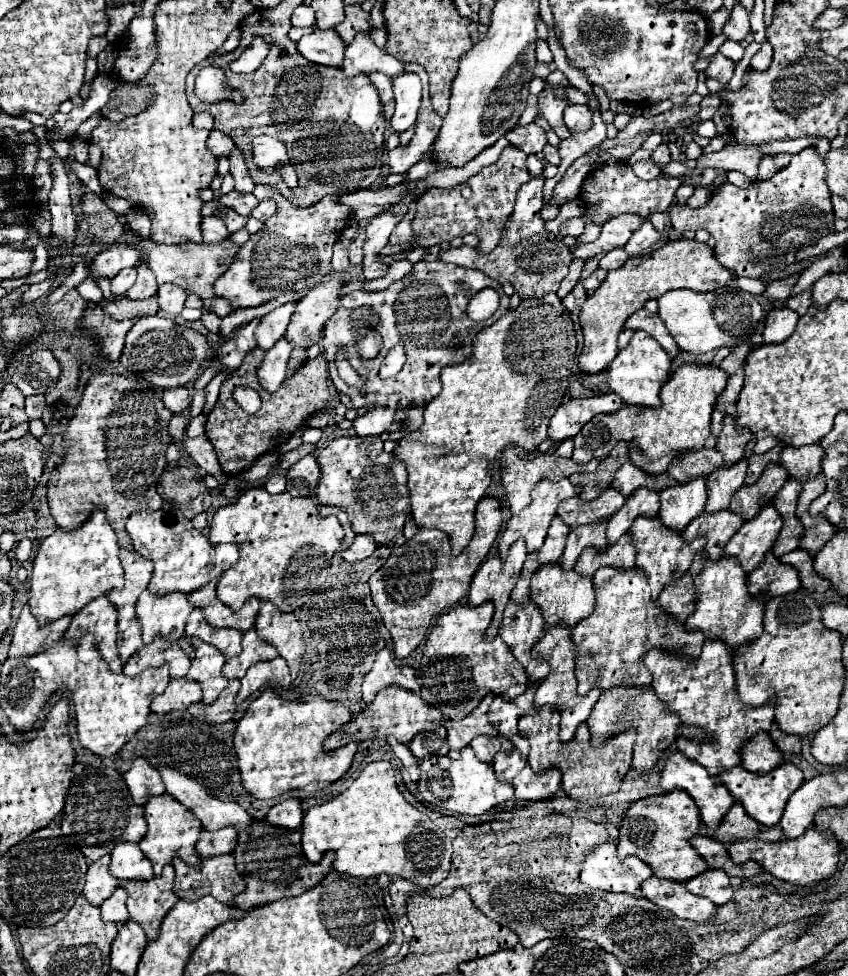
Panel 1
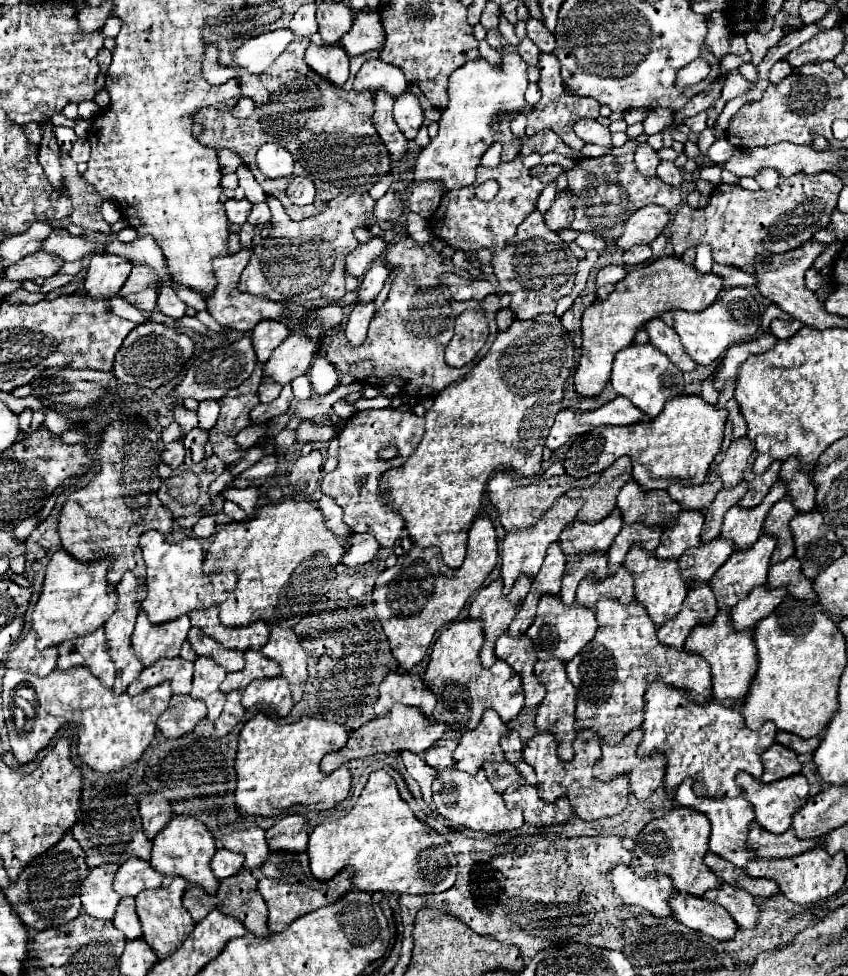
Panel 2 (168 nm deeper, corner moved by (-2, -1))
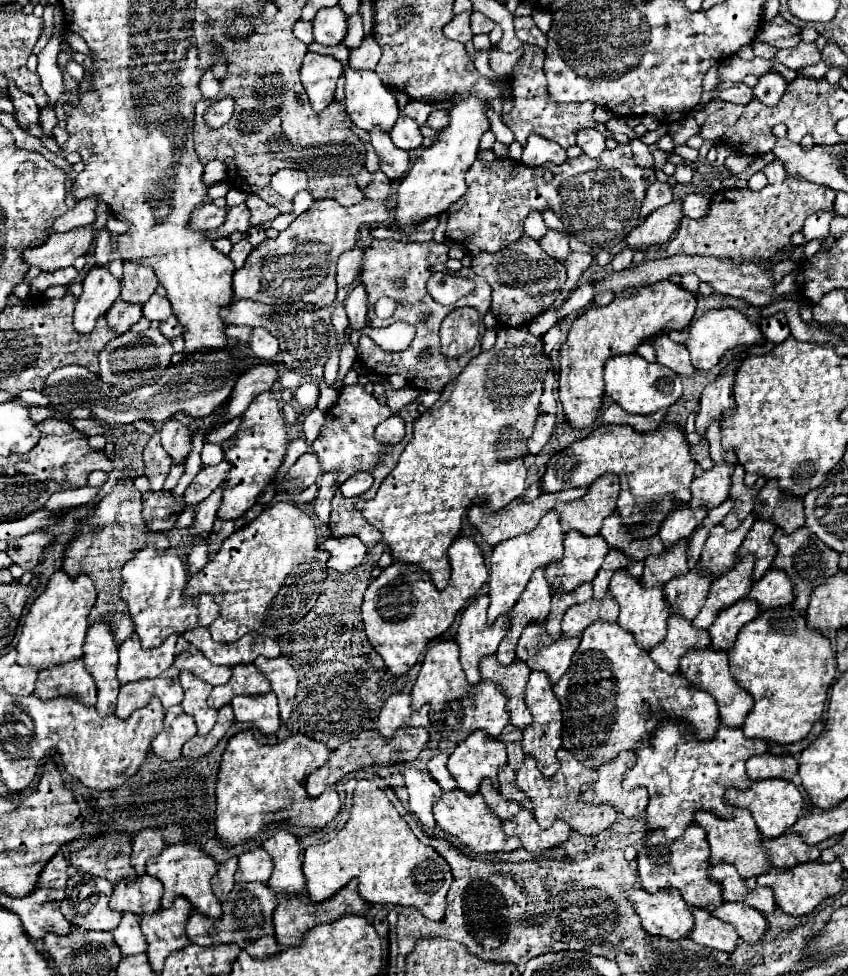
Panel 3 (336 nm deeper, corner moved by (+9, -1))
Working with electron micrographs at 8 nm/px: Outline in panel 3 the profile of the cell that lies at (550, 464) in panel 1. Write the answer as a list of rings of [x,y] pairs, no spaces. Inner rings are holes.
[[[584,487],[562,489],[562,491],[556,491],[556,493],[542,493],[542,495],[538,495],[538,497],[536,497],[534,501],[530,501],[530,503],[524,503],[524,501],[512,501],[510,505],[502,507],[502,509],[496,511],[496,513],[490,511],[486,503],[482,503],[482,505],[476,503],[476,505],[472,505],[472,507],[468,509],[468,519],[470,519],[470,523],[476,525],[476,529],[484,535],[486,543],[494,547],[496,543],[500,543],[500,541],[504,541],[504,539],[510,539],[510,537],[516,537],[516,535],[522,535],[522,533],[532,531],[532,527],[536,527],[536,523],[538,523],[550,509],[554,509],[556,503],[580,499],[584,493],[586,493]]]

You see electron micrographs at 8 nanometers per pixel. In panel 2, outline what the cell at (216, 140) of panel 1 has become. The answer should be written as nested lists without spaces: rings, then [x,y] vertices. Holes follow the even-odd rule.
[[[219,149],[217,151],[217,157],[219,157],[219,163],[221,163],[223,173],[235,173],[237,167],[241,165],[241,157],[239,155],[233,155],[233,151]]]

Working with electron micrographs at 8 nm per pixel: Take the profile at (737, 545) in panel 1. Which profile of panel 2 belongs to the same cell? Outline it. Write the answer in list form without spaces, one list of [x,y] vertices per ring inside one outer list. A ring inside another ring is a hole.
[[[763,533],[751,549],[747,549],[747,551],[735,551],[729,557],[729,561],[723,567],[719,567],[719,571],[709,581],[709,587],[713,589],[713,595],[715,595],[719,607],[727,607],[731,611],[737,605],[737,601],[745,599],[755,587],[765,585],[767,571],[769,571],[769,559],[771,559],[773,549],[775,549],[775,539],[771,535]]]

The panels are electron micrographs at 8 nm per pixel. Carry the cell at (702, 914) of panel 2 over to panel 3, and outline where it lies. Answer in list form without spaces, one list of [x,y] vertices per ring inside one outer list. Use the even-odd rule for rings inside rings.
[[[690,907],[690,913],[694,915],[694,929],[690,931],[690,939],[694,943],[706,945],[710,949],[718,951],[734,951],[738,945],[736,929],[714,915],[710,911],[700,907]]]

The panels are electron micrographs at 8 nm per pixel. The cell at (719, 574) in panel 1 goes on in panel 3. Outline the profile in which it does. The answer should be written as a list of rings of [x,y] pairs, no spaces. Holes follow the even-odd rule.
[[[706,647],[706,649],[694,649],[688,651],[682,659],[680,659],[680,673],[696,687],[704,687],[704,691],[708,691],[718,707],[720,707],[720,719],[724,725],[734,725],[734,727],[742,727],[744,717],[748,715],[748,711],[754,705],[752,695],[742,689],[738,685],[738,681],[734,679],[734,675],[730,673],[728,667],[728,653],[726,651],[716,651],[714,647]]]

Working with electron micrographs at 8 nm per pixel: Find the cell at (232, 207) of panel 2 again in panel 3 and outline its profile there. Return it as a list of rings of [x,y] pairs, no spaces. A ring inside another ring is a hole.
[[[214,203],[200,205],[194,211],[194,215],[192,215],[192,225],[198,227],[198,229],[202,229],[202,231],[218,229],[218,227],[224,225],[226,213],[228,213],[228,207],[216,207]]]

